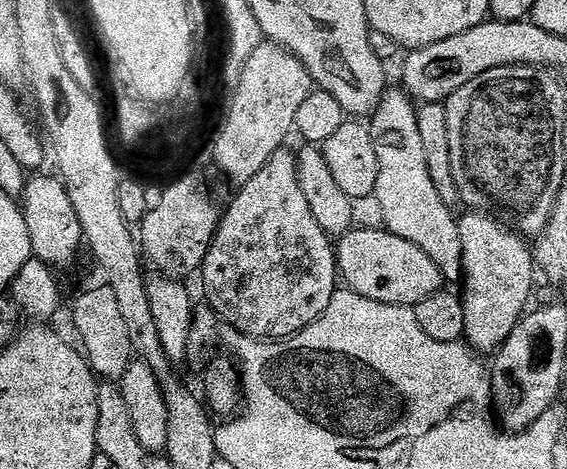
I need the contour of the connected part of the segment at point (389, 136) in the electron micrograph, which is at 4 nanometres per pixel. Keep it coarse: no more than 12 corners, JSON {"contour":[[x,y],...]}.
{"contour":[[387,88],[368,121],[373,200],[392,235],[461,282],[458,217],[440,199],[418,110]]}

